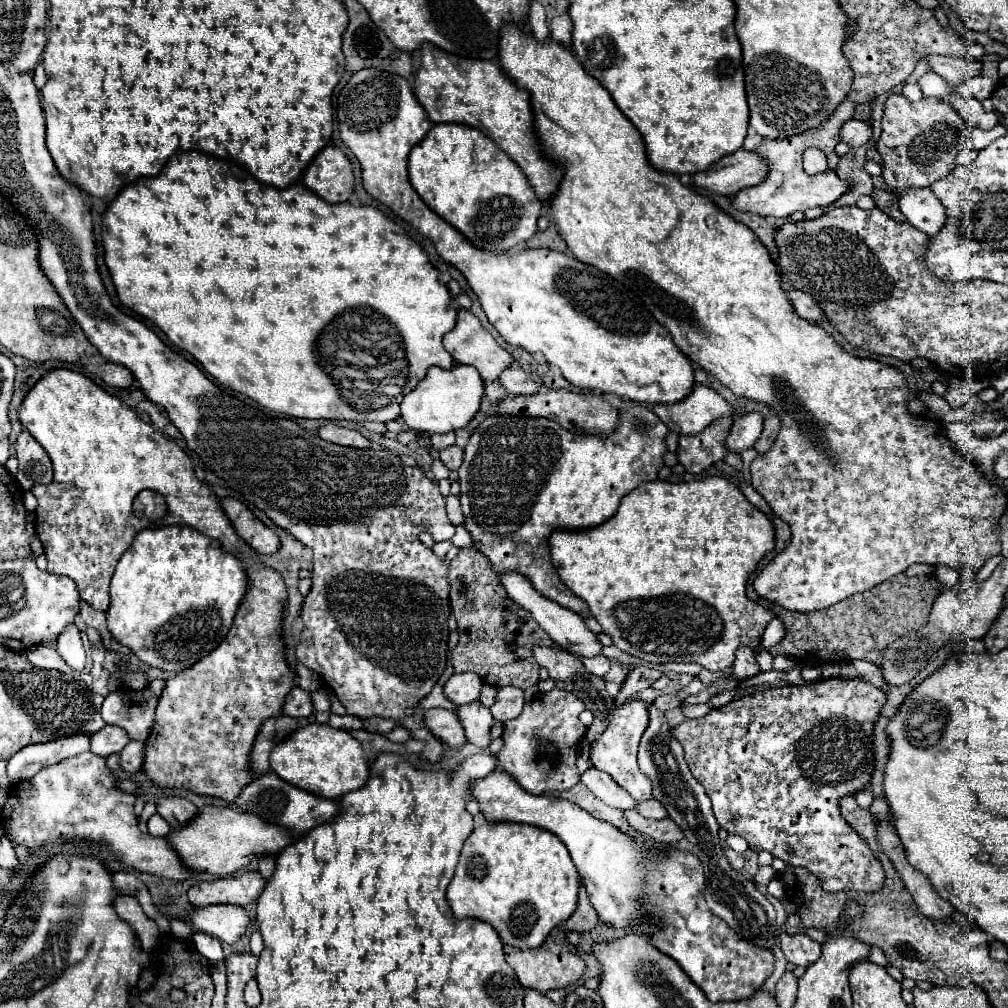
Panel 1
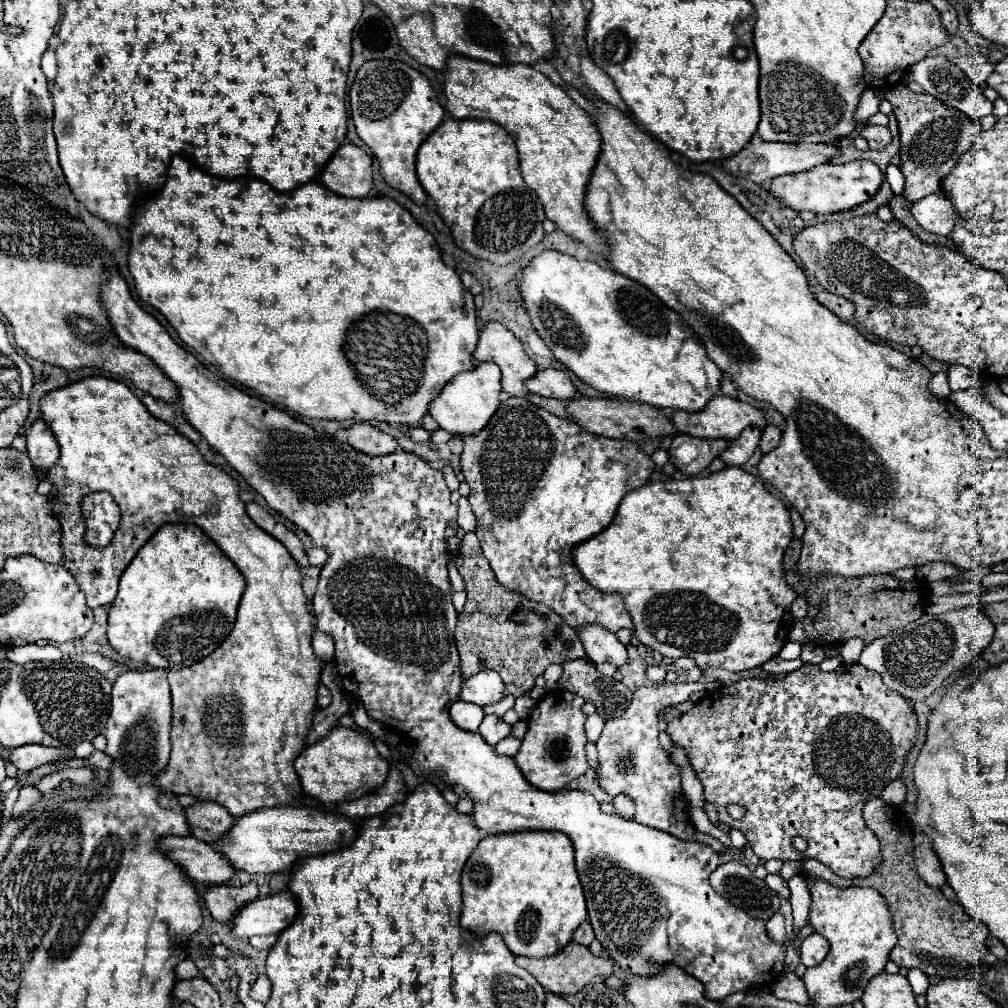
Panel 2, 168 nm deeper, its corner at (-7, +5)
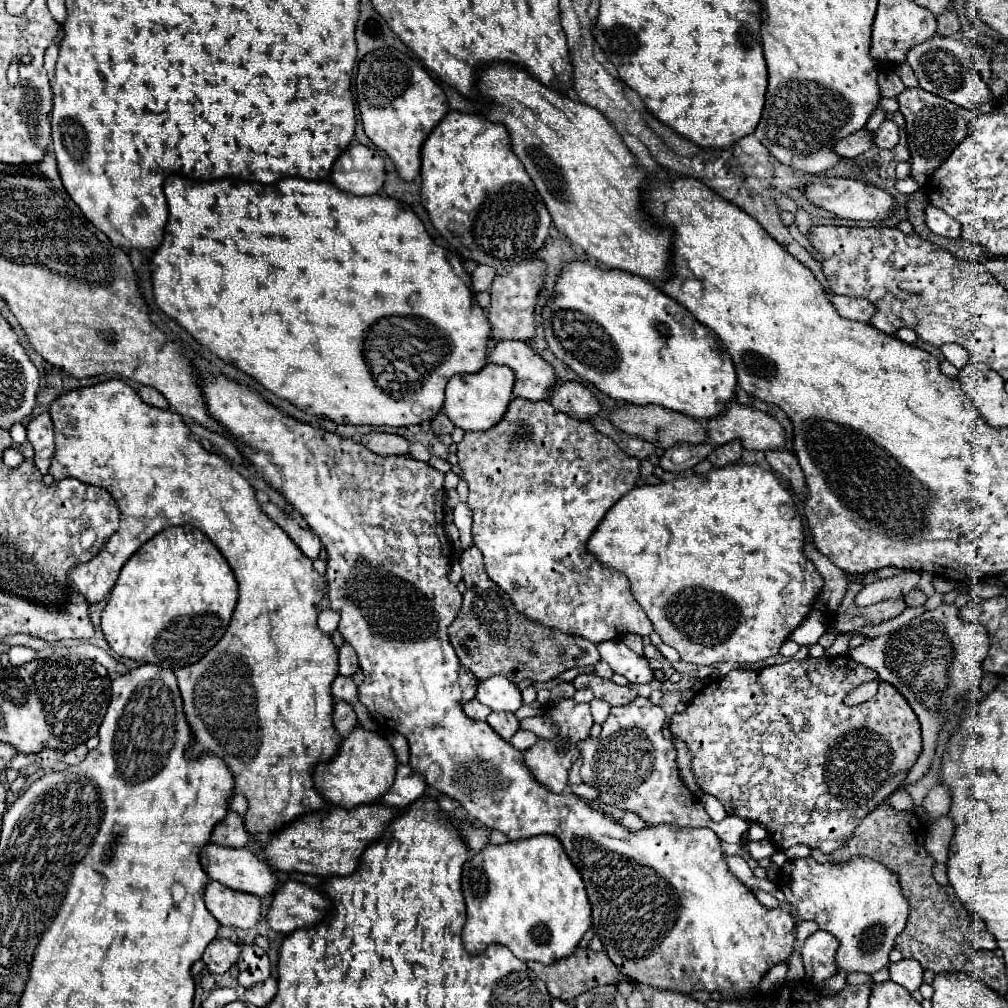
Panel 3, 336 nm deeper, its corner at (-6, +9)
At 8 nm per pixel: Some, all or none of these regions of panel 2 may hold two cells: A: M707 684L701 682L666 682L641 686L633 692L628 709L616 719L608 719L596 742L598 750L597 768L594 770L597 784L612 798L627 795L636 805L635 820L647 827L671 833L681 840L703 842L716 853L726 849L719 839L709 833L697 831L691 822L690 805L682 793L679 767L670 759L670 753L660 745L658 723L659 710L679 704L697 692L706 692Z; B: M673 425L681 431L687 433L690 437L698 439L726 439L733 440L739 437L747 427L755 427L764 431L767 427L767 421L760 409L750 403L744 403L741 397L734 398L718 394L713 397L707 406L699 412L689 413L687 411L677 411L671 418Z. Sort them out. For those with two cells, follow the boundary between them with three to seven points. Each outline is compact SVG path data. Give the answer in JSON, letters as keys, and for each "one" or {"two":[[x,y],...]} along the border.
{"A":"one","B":"one"}

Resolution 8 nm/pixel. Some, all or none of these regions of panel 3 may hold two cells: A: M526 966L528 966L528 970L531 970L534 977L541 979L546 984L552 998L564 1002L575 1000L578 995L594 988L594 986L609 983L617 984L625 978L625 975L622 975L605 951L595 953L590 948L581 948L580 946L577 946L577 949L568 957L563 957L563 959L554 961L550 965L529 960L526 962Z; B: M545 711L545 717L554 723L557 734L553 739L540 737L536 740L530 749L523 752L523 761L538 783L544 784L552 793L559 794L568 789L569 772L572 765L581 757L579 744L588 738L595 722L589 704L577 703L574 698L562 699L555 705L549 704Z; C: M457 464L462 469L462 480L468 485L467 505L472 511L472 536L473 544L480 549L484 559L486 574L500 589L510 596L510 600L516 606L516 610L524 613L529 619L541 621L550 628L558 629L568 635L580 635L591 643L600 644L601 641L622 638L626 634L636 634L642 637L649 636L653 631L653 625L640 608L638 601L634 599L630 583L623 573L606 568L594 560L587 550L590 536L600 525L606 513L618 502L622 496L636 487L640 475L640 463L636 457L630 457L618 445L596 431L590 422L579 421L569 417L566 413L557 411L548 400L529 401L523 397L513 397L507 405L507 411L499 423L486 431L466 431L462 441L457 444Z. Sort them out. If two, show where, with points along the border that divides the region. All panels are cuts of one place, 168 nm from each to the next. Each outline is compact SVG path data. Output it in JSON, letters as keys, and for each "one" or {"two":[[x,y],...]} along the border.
{"A":"one","B":"one","C":"one"}

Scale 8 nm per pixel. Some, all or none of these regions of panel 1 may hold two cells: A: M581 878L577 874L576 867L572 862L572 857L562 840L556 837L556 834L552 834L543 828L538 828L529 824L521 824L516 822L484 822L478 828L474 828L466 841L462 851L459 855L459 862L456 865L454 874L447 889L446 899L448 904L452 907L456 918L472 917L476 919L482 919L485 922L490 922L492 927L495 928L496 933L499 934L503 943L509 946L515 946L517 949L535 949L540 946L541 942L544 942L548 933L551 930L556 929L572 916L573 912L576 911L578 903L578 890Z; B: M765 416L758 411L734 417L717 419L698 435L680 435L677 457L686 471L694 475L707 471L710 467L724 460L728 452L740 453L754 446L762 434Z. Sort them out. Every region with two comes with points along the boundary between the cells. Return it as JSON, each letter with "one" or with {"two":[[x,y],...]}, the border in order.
{"A":"one","B":{"two":[[734,417],[725,437],[725,443],[729,451]]}}

